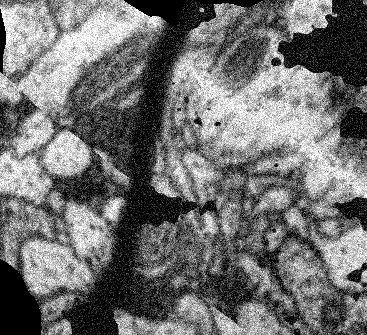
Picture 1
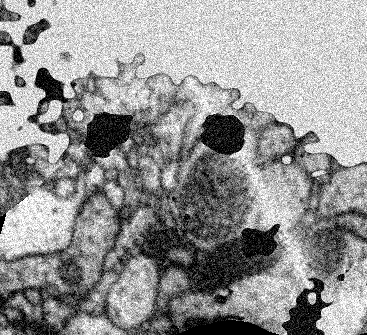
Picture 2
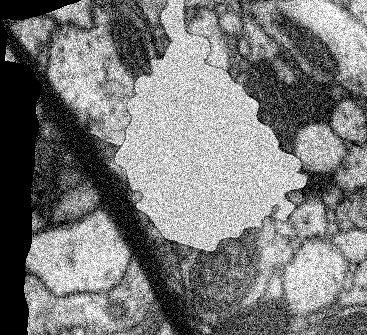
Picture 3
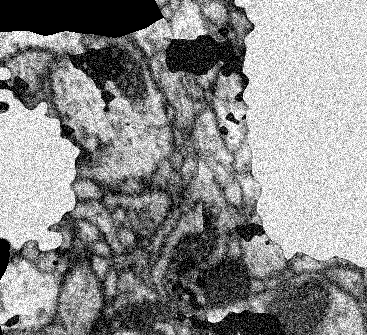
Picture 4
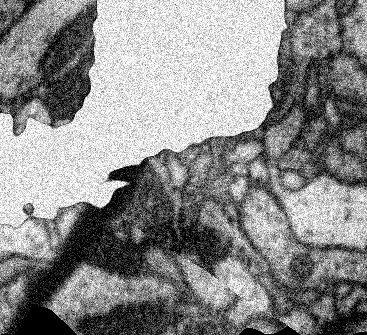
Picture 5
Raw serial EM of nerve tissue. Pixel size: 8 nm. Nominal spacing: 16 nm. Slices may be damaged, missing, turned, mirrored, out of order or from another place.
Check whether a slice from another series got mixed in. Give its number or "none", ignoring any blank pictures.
none

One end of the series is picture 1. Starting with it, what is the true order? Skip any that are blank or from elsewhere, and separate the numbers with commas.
1, 2, 5, 3, 4

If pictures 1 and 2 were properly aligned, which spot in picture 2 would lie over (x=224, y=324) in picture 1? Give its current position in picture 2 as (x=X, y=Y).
(x=146, y=301)

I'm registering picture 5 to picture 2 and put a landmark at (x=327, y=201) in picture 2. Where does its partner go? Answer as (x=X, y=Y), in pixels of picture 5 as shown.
(x=39, y=243)

